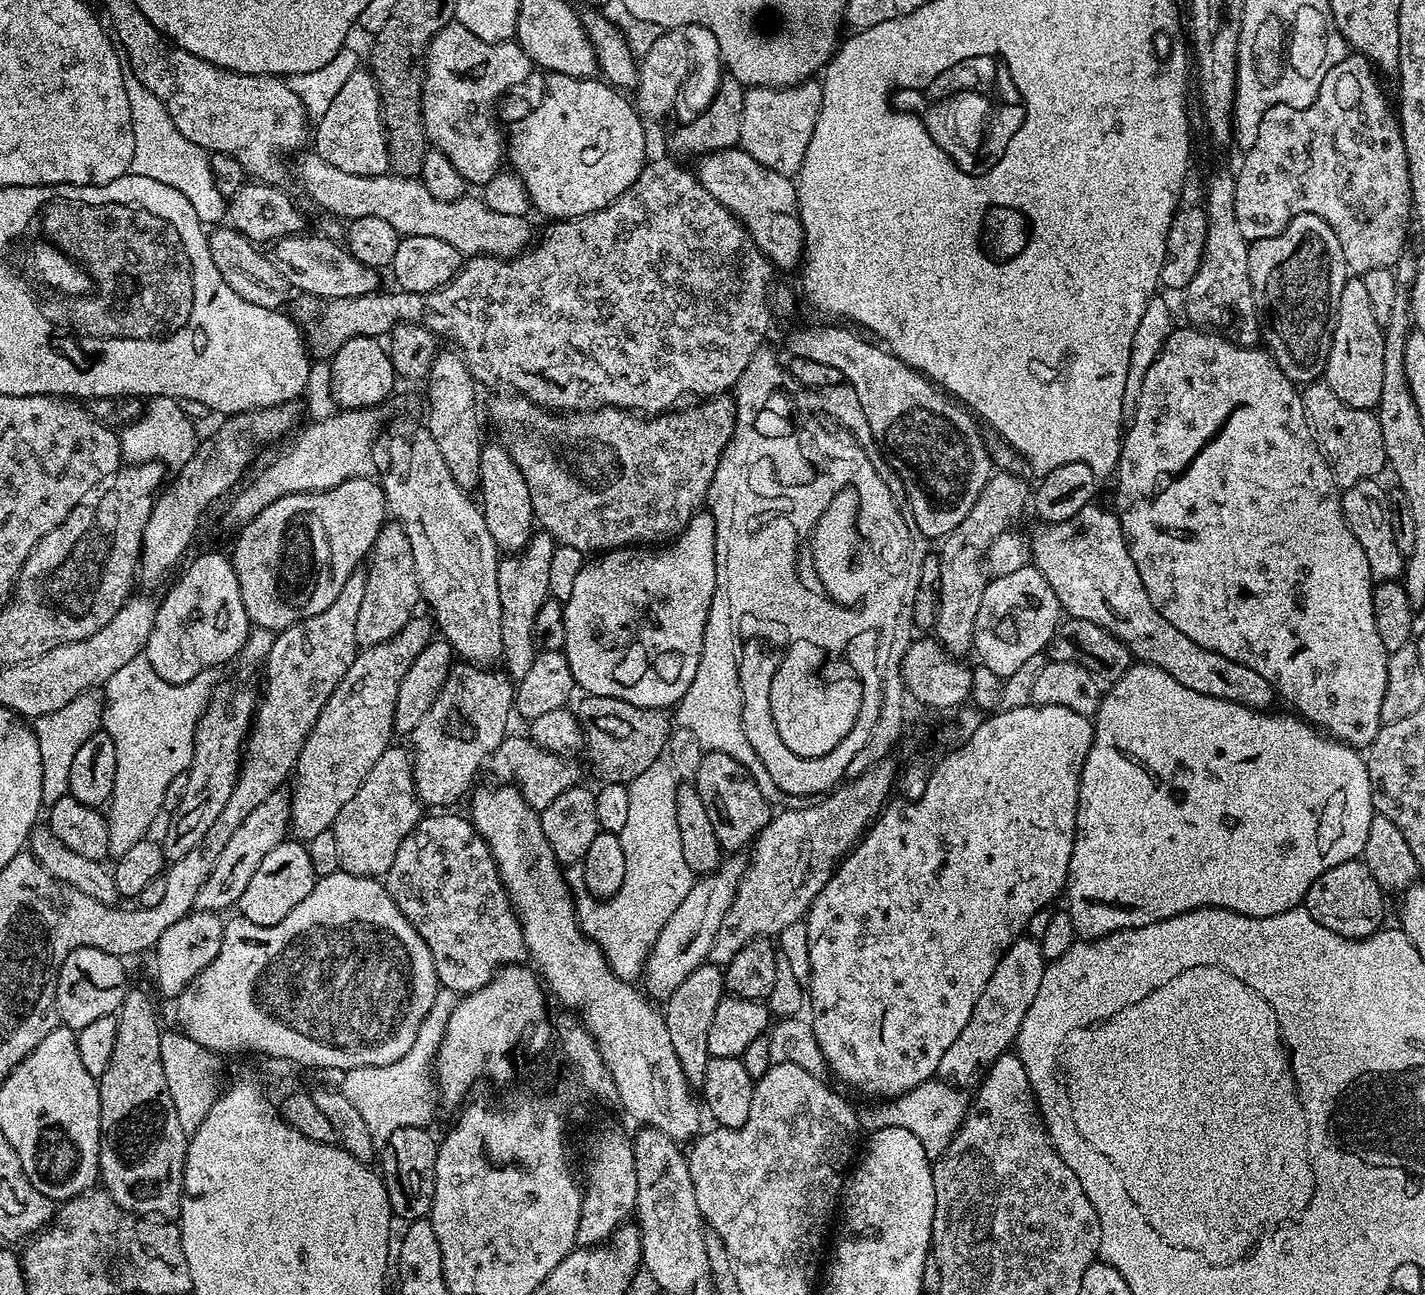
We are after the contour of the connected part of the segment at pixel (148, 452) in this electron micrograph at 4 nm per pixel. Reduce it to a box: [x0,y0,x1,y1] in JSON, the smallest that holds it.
[119,396,198,468]

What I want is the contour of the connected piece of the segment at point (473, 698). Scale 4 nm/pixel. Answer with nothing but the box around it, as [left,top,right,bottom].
[411,663,514,810]

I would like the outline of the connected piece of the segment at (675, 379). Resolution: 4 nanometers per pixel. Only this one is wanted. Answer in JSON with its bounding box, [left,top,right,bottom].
[294,159,774,414]

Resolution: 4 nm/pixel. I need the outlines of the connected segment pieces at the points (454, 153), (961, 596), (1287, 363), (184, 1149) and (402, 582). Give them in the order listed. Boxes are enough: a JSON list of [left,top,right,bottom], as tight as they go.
[[422,22,534,186],[934,471,1030,658],[1248,212,1350,386],[98,987,189,1218],[354,523,422,648]]

